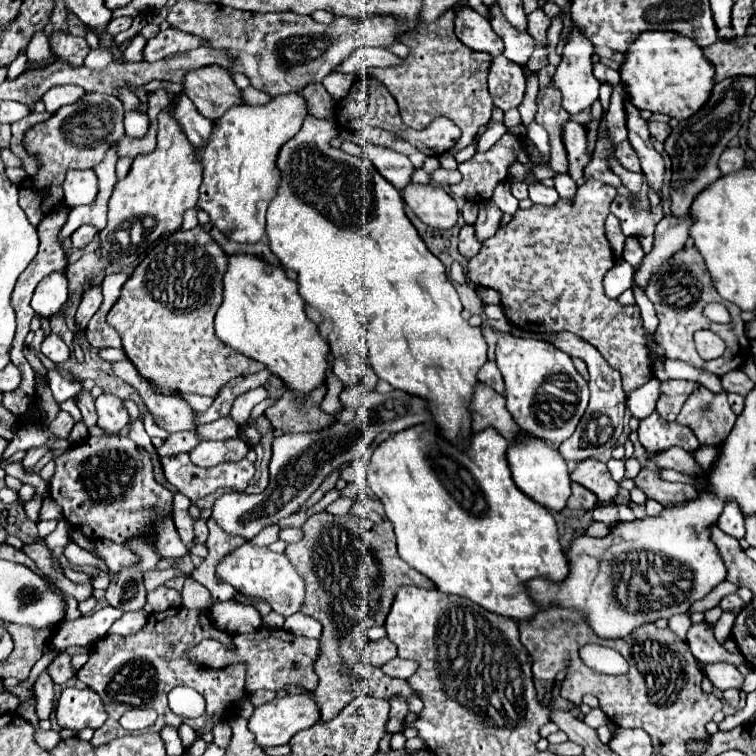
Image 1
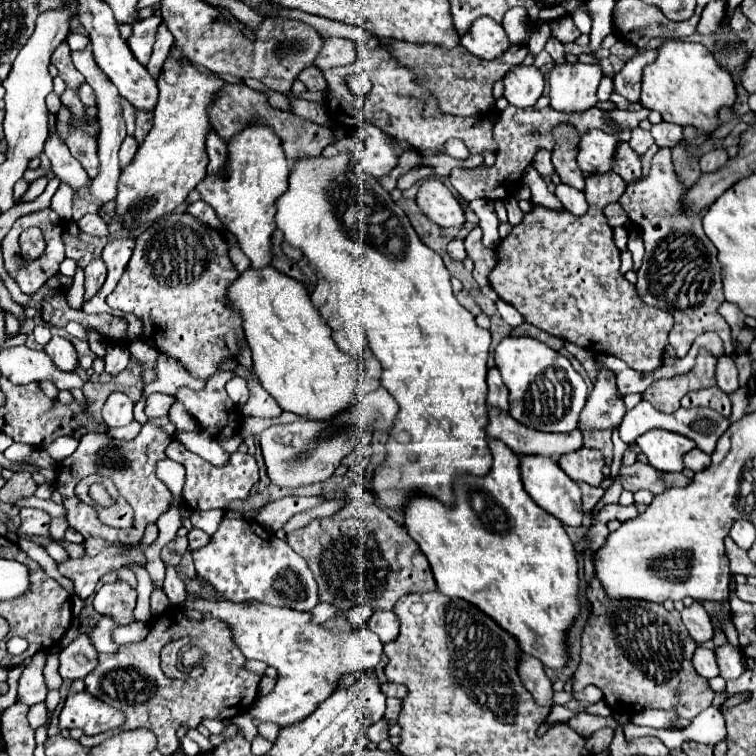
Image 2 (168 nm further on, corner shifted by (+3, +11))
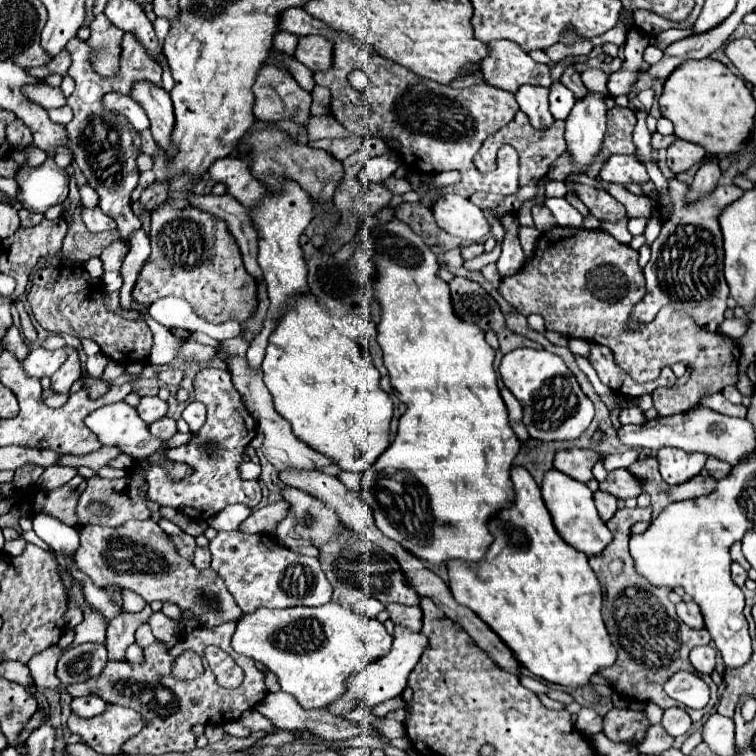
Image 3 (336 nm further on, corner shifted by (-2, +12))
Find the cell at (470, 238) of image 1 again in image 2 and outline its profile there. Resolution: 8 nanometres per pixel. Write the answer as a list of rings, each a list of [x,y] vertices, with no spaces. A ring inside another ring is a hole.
[[[452,239],[448,243],[448,253],[458,259],[458,261],[464,261],[466,259],[466,249],[464,249],[464,239]]]

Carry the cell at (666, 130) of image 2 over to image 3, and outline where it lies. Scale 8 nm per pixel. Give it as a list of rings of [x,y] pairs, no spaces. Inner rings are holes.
[[[677,140],[667,150],[667,164],[673,174],[681,174],[681,172],[687,172],[691,166],[699,164],[703,156],[705,156],[705,150],[699,144]]]

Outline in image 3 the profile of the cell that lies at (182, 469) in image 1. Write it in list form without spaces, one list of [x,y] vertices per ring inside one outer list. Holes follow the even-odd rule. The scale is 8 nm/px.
[[[213,368],[197,372],[195,400],[207,406],[207,422],[199,428],[199,432],[195,432],[195,440],[191,440],[189,446],[179,446],[165,452],[169,460],[189,464],[193,468],[193,474],[187,480],[172,482],[161,466],[152,466],[146,478],[149,498],[161,506],[179,510],[197,522],[201,520],[201,514],[205,518],[211,518],[229,504],[245,504],[249,508],[255,508],[261,502],[261,486],[259,482],[243,480],[239,476],[239,464],[243,462],[241,456],[247,444],[257,433],[257,426],[250,413],[245,410],[239,392],[235,392],[231,374],[227,370]],[[235,434],[243,434],[243,438],[237,438]]]

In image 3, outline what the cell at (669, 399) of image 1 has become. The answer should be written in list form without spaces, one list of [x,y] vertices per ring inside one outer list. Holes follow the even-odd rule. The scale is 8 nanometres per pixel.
[[[551,228],[549,232],[541,234],[535,256],[531,262],[527,262],[515,276],[509,276],[501,280],[499,294],[523,316],[539,314],[545,320],[545,330],[553,330],[565,336],[577,336],[583,340],[591,340],[597,344],[607,346],[611,352],[615,352],[615,362],[619,368],[623,368],[635,382],[649,382],[655,380],[663,366],[671,366],[675,362],[682,362],[687,368],[691,368],[689,380],[677,388],[657,388],[653,392],[653,404],[659,410],[661,416],[673,416],[687,412],[699,406],[699,400],[703,396],[721,392],[725,386],[735,386],[739,382],[739,344],[719,332],[709,332],[705,326],[695,324],[689,320],[685,312],[679,312],[675,308],[663,308],[655,318],[655,328],[639,328],[639,330],[627,330],[627,320],[631,314],[631,308],[639,298],[645,296],[645,278],[643,270],[639,268],[639,256],[637,250],[631,246],[623,246],[617,240],[613,240],[607,232],[601,230],[577,230],[577,228]]]

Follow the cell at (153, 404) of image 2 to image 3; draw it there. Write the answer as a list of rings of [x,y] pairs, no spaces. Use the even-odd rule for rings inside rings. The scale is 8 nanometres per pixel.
[[[143,396],[137,406],[137,414],[143,422],[153,424],[167,414],[167,402],[163,402],[159,396]]]

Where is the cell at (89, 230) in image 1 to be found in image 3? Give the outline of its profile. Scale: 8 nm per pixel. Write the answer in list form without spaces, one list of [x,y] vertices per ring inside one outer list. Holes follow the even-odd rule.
[[[85,208],[81,212],[81,220],[89,232],[105,232],[105,230],[113,230],[117,226],[115,220],[111,220],[99,208]]]

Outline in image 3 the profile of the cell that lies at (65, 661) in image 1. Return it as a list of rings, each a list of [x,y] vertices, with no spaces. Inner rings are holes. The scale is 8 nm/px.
[[[79,644],[63,650],[57,662],[57,678],[63,686],[85,682],[99,676],[107,664],[107,650],[103,644]]]

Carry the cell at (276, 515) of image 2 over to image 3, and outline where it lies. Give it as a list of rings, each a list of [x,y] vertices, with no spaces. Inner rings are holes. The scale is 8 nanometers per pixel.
[[[279,500],[275,504],[267,504],[265,508],[251,512],[249,518],[245,522],[241,522],[239,530],[247,532],[247,534],[267,534],[277,526],[277,522],[285,514],[287,514],[287,504],[283,500]]]

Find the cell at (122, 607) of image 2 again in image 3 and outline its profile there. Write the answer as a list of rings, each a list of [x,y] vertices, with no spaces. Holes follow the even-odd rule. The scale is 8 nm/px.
[[[149,605],[143,608],[139,614],[123,614],[107,624],[107,640],[105,648],[109,652],[109,660],[115,662],[127,662],[125,660],[125,650],[135,642],[135,630],[147,622],[147,618],[153,614]]]

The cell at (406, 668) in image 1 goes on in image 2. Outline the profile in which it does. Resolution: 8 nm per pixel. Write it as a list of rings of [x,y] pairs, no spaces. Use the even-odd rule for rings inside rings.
[[[198,599],[198,601],[186,601],[184,611],[192,619],[204,619],[204,617],[214,617],[220,621],[226,621],[234,633],[234,641],[240,647],[240,651],[248,659],[258,659],[258,661],[270,661],[276,671],[286,671],[286,677],[278,677],[278,683],[268,695],[260,695],[254,705],[248,709],[248,715],[254,721],[260,723],[276,723],[278,727],[290,727],[300,721],[304,721],[308,715],[314,713],[314,709],[328,699],[334,689],[336,681],[344,673],[352,671],[366,671],[374,669],[382,661],[382,643],[380,639],[370,631],[370,629],[354,629],[354,633],[330,633],[322,629],[322,625],[312,625],[310,615],[286,607],[272,607],[264,603],[252,603],[252,605],[240,605],[240,603],[230,603],[230,601],[214,601],[214,599]]]

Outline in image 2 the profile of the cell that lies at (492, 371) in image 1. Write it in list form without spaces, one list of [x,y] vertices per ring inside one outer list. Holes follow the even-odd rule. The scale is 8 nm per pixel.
[[[496,367],[488,369],[486,381],[488,381],[488,403],[490,403],[492,407],[500,407],[500,409],[508,411],[508,389],[506,389],[506,385],[502,383],[500,373],[498,373]]]

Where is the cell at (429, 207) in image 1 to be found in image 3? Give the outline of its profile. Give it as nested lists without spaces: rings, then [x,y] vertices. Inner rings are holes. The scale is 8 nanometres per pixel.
[[[457,194],[441,196],[433,206],[433,214],[439,228],[469,242],[483,242],[491,232],[483,210]]]

